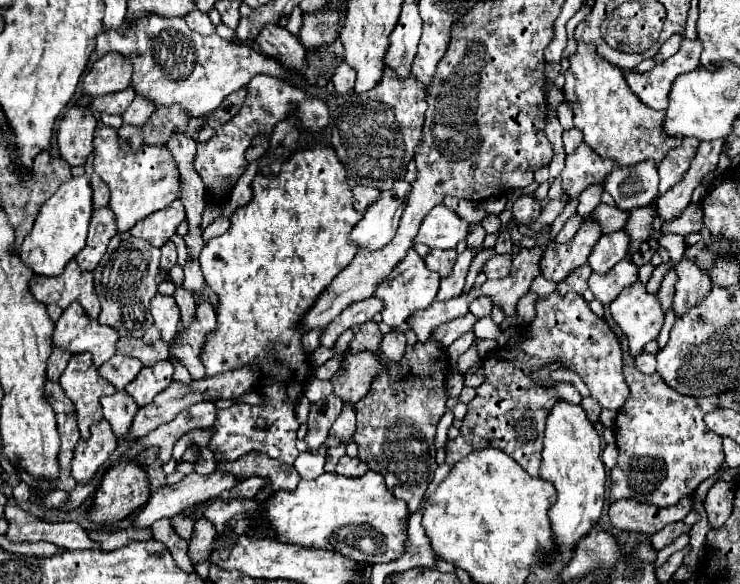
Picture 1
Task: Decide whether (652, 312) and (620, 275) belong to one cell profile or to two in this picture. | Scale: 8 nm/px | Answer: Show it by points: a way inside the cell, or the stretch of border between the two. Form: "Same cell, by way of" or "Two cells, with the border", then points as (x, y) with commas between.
Two cells, with the border (609, 307), (610, 303), (612, 303), (614, 299), (617, 299), (620, 296), (620, 293), (626, 287), (634, 285), (634, 283), (638, 280), (639, 268)

